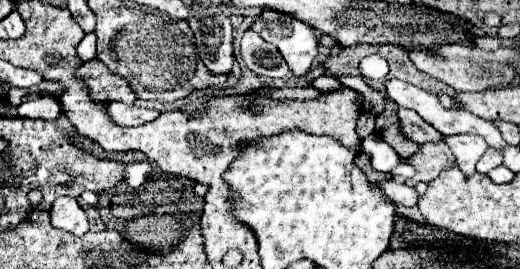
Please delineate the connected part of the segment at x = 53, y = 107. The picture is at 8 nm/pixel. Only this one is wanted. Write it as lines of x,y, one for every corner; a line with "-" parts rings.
37,97
31,101
23,101
17,107
17,117
21,119
55,121
59,115
61,115
61,103
53,97

